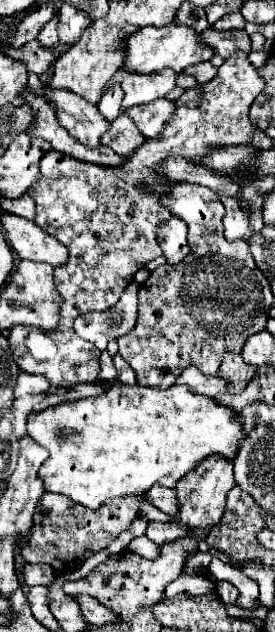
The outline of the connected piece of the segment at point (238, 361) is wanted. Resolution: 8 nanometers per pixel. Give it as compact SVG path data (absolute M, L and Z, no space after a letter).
M224 353L222 365L220 365L220 377L226 377L232 381L232 387L228 389L230 393L242 391L256 375L256 367L250 367L248 363L242 361L240 353Z

